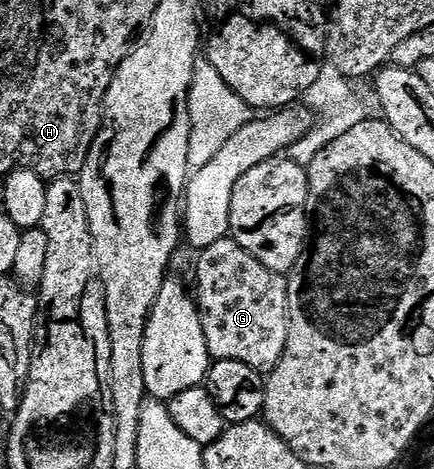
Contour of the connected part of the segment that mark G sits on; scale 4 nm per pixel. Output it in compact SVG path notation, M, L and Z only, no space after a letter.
M229 237L199 252L194 298L213 360L242 361L261 373L271 372L284 355L290 337L290 293L281 272L266 269L258 257L246 253Z

